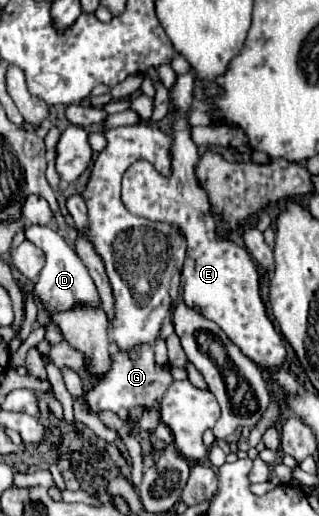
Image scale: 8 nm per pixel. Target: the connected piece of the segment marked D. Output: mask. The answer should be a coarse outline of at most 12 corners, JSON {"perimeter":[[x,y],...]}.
{"perimeter":[[51,226],[25,238],[47,256],[35,296],[47,312],[99,306],[77,252]]}

